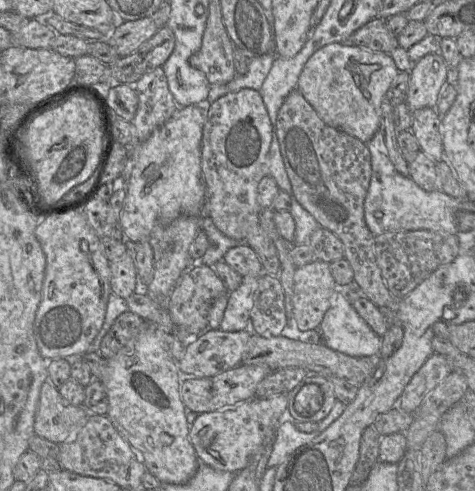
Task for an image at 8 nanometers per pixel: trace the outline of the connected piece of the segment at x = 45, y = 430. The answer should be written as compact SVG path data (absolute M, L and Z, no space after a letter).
M45 381L41 387L34 421L35 435L61 444L86 424L90 413L81 405L69 404L56 386Z

